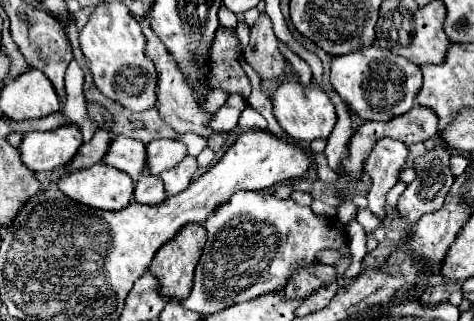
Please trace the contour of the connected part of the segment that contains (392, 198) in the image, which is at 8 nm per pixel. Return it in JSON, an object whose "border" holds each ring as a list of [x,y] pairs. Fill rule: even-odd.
{"border":[[[398,181],[397,184],[395,184],[395,186],[388,192],[385,205],[387,211],[396,206],[401,194],[404,192],[406,187],[407,184]]]}

